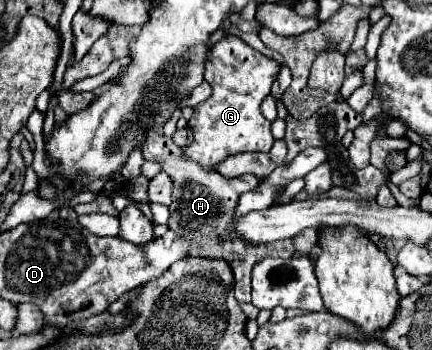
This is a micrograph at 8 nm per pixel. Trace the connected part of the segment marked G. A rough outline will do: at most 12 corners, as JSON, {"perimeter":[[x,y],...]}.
{"perimeter":[[239,37],[209,53],[213,95],[189,119],[183,155],[205,171],[269,151],[259,105],[277,61]]}

